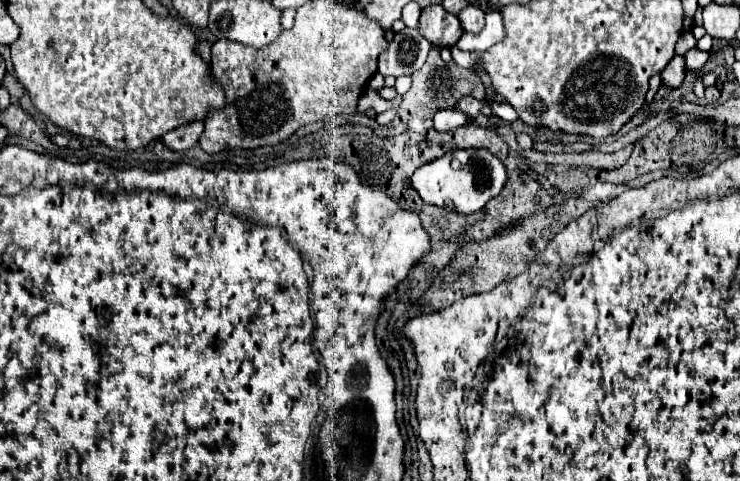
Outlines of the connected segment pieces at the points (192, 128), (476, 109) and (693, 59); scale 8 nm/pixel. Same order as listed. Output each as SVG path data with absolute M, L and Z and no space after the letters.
M194 120L194 122L188 122L184 126L178 126L166 134L162 134L160 142L170 150L182 152L182 150L188 150L188 148L198 144L202 130L204 130L204 124L200 120Z
M464 96L460 102L458 102L458 106L460 106L460 110L462 112L466 112L466 116L470 116L470 118L476 118L476 116L490 116L492 114L492 108L490 108L490 104L486 102L486 100L476 100L476 98L472 98L472 96Z
M690 48L688 52L686 52L686 66L688 66L688 70L700 70L704 64L706 64L706 60L708 60L708 52L702 52L700 48Z

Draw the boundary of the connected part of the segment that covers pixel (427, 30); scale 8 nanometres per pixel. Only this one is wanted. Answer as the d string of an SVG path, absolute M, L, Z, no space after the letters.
M426 6L420 14L418 30L434 46L454 46L462 36L460 20L442 6Z

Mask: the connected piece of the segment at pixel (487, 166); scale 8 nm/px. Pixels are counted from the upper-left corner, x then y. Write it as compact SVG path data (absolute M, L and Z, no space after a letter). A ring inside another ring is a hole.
M466 148L466 150L454 150L454 154L444 154L428 164L422 164L416 168L416 172L410 176L412 188L418 192L418 196L426 204L442 206L442 208L452 208L460 214L474 214L484 204L504 188L506 180L506 168L504 164L488 150L484 148ZM454 160L458 166L454 166Z

